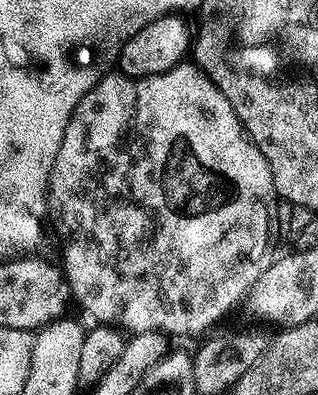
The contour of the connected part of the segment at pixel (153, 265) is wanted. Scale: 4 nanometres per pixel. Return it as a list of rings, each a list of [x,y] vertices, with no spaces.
[[[181,63],[175,65],[170,71],[159,73],[158,75],[150,75],[149,77],[126,77],[114,71],[105,72],[104,76],[100,78],[100,82],[78,103],[78,107],[74,107],[74,115],[66,127],[66,135],[62,135],[62,147],[58,147],[58,159],[54,159],[54,167],[48,180],[47,208],[50,210],[50,221],[52,219],[53,223],[56,224],[56,233],[60,236],[61,243],[64,244],[62,268],[64,278],[68,280],[68,285],[72,288],[72,296],[75,302],[79,302],[84,307],[85,311],[93,317],[91,319],[93,322],[115,325],[124,331],[132,329],[131,332],[133,334],[162,333],[173,335],[172,333],[177,333],[180,337],[188,337],[191,333],[200,333],[199,335],[207,334],[215,326],[212,325],[215,321],[222,320],[247,293],[251,294],[255,290],[260,276],[271,267],[274,260],[274,252],[272,253],[272,235],[274,236],[274,190],[272,188],[272,172],[270,171],[270,167],[266,163],[262,151],[258,151],[256,144],[248,138],[248,134],[244,131],[244,125],[238,119],[234,107],[230,107],[226,95],[222,95],[214,87],[212,81],[194,63]]]

